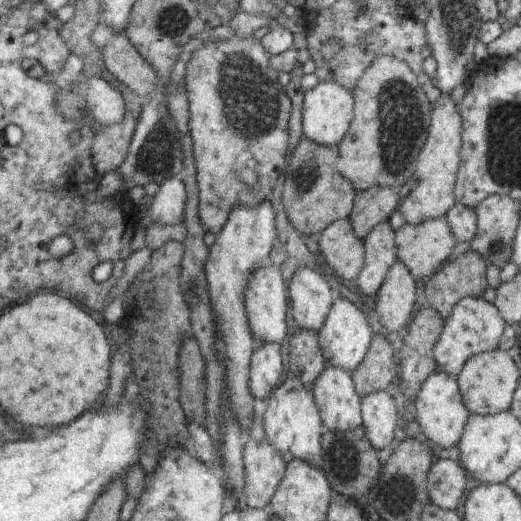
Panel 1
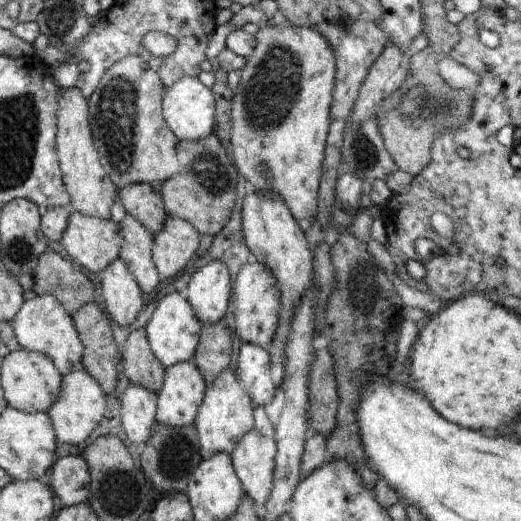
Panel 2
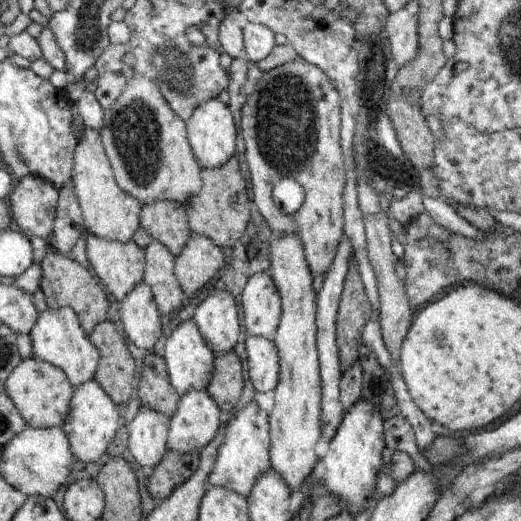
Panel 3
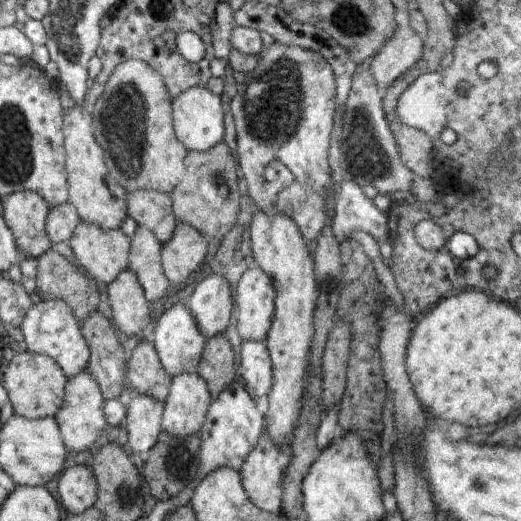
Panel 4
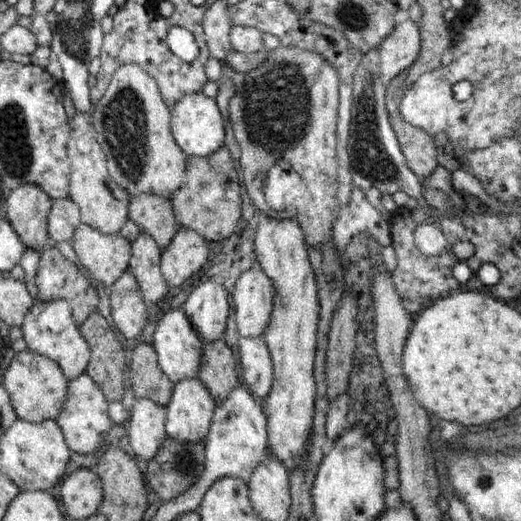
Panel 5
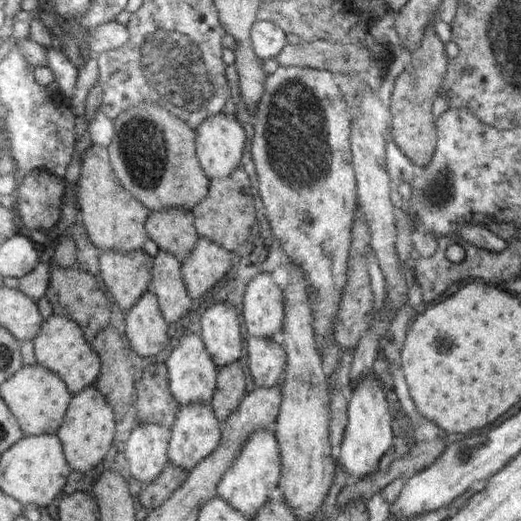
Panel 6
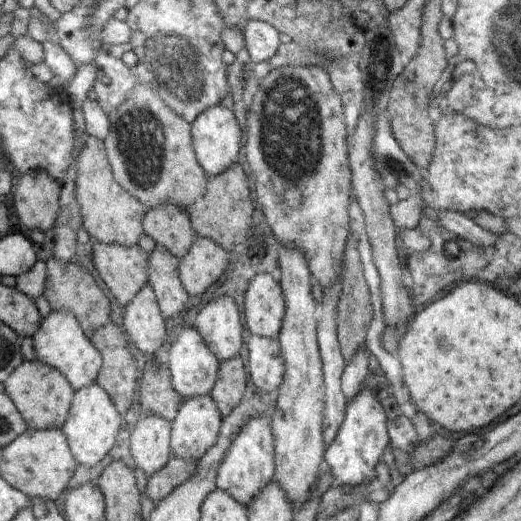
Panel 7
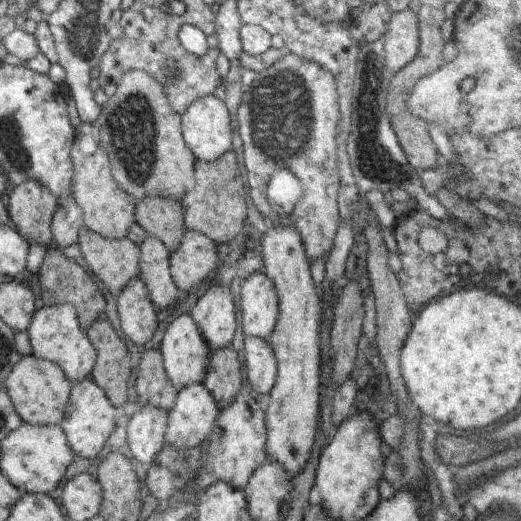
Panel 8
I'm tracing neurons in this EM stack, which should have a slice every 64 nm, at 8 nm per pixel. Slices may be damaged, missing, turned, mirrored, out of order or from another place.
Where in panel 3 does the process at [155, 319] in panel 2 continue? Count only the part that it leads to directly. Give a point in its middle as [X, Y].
[190, 363]

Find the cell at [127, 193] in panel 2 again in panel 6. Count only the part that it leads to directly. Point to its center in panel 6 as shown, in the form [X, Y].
[174, 230]

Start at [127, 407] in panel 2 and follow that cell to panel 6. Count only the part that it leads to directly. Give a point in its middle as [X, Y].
[147, 447]

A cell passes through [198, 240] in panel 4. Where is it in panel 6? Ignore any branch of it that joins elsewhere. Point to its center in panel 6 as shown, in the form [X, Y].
[208, 262]

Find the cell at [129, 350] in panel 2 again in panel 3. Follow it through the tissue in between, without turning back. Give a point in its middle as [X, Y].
[156, 393]

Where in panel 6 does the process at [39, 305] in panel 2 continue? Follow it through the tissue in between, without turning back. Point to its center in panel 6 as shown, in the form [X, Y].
[60, 346]

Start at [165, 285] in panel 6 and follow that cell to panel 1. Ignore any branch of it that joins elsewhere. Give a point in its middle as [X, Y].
[380, 251]

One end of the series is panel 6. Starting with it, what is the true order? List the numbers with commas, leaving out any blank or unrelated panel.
6, 7, 3, 8, 5, 4, 1, 2

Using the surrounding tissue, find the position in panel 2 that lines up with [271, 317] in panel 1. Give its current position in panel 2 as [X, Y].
[249, 317]

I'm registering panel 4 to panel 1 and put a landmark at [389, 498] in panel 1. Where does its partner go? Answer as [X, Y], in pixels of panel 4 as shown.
[131, 498]

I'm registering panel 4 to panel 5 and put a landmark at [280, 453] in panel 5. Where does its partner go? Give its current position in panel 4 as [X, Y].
[277, 447]

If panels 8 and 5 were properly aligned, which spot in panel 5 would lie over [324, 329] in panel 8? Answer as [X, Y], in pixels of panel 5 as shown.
[323, 327]

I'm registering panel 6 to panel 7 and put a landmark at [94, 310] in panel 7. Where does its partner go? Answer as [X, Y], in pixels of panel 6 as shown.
[94, 311]

